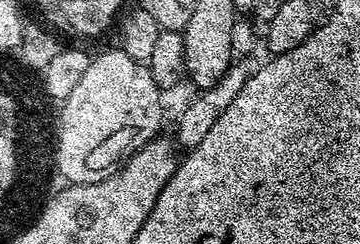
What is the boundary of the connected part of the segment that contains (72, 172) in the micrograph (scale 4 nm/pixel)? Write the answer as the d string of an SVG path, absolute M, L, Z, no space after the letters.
M118 48L107 50L104 54L96 53L89 68L85 68L81 80L73 84L73 90L61 102L64 113L62 133L58 133L58 142L59 163L63 172L59 178L78 186L88 186L108 178L120 163L130 158L136 150L140 150L146 142L150 142L160 133L163 106L159 103L159 97L161 97L159 86L144 63L133 60L124 50Z

